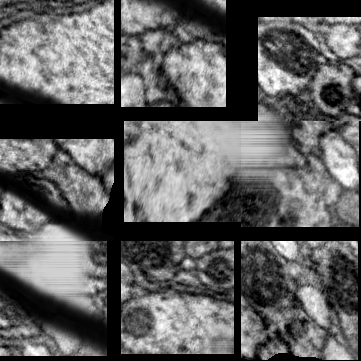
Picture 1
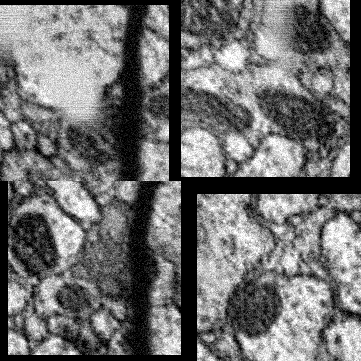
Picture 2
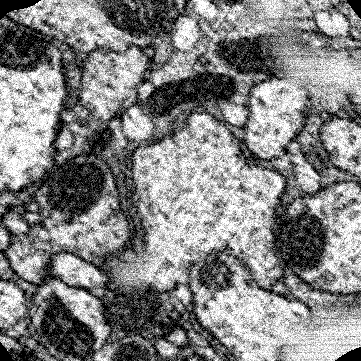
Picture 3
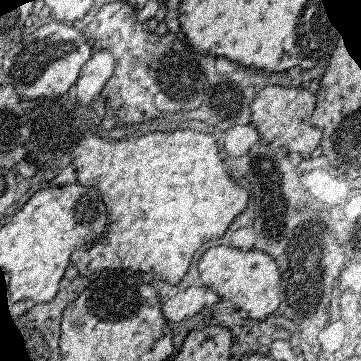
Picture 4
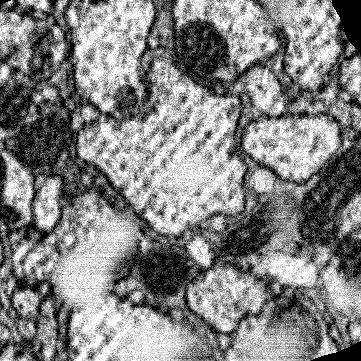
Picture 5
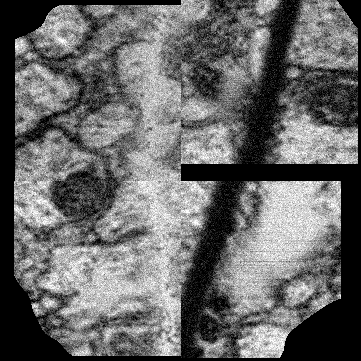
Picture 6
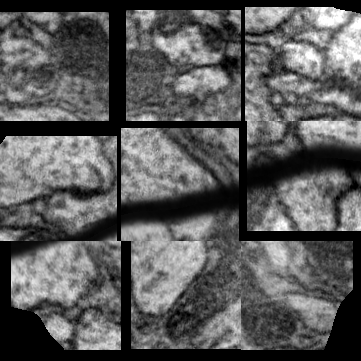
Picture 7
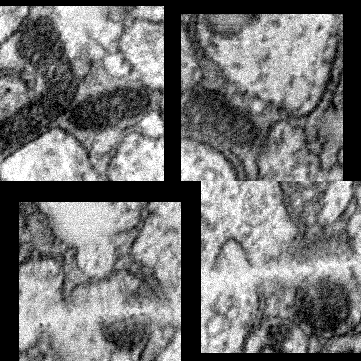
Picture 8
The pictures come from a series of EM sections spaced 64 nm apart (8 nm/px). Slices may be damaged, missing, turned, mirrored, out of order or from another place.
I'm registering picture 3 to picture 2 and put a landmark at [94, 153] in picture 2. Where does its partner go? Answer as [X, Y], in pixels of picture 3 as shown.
[75, 206]

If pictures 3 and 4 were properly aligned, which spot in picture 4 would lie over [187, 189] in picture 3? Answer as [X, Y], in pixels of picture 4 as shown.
[172, 186]

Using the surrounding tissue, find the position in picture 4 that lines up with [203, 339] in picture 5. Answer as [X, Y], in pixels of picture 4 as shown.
[300, 74]

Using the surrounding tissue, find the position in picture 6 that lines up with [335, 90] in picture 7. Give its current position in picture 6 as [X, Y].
[323, 257]

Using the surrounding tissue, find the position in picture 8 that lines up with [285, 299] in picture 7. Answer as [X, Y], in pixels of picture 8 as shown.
[63, 32]

